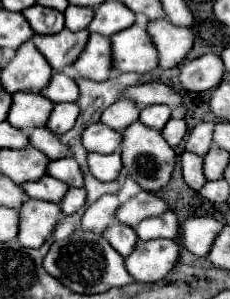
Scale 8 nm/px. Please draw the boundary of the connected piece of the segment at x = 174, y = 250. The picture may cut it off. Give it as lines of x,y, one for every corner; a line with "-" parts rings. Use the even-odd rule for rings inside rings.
139,240
125,266
137,282
159,282
173,270
177,260
179,244
175,240

